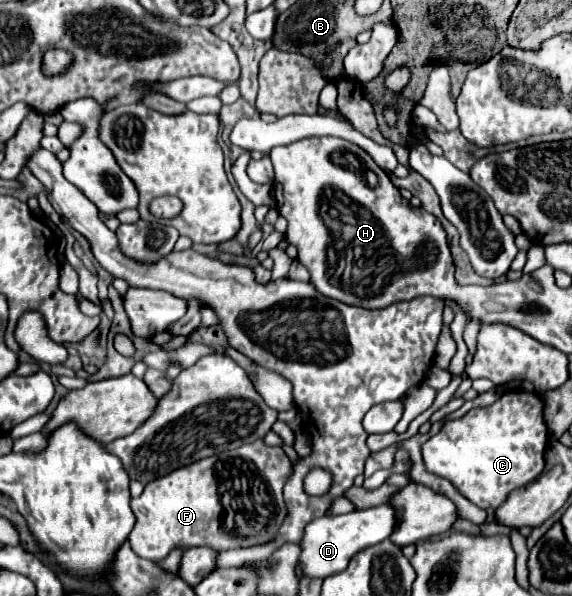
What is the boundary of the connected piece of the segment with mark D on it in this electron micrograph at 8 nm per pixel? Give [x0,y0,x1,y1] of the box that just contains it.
[298,504,396,580]

